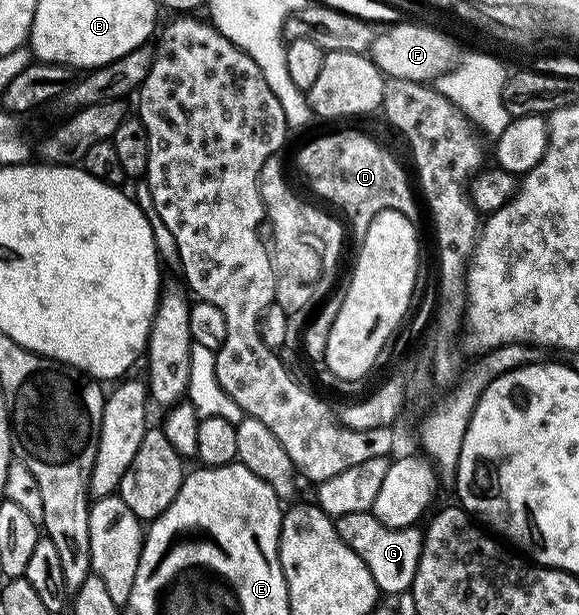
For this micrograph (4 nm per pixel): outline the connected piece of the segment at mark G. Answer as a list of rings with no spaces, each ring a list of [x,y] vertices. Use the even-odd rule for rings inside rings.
[[[373,511],[344,514],[334,520],[336,534],[368,566],[368,574],[376,582],[379,593],[398,596],[401,592],[409,593],[414,587],[416,566],[420,562],[422,553],[423,529],[418,526],[409,528],[393,528],[384,526],[380,518],[374,516]]]

